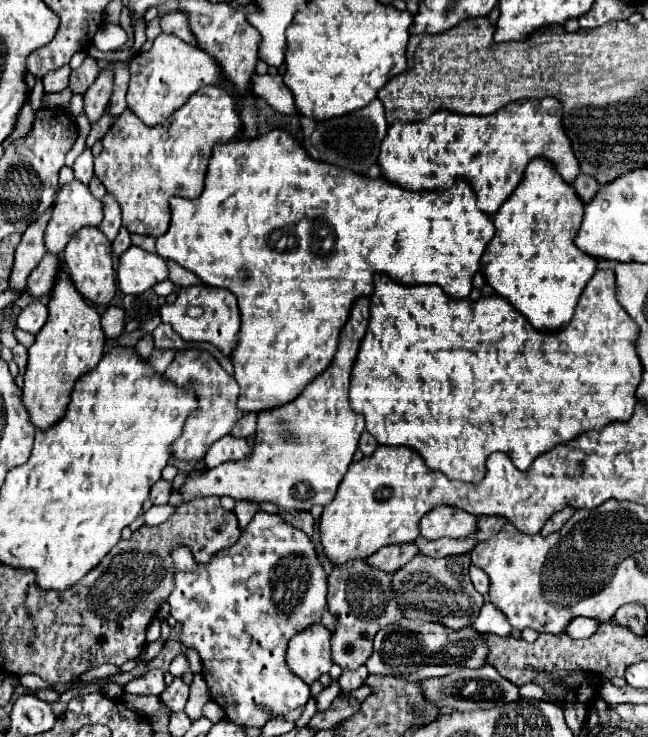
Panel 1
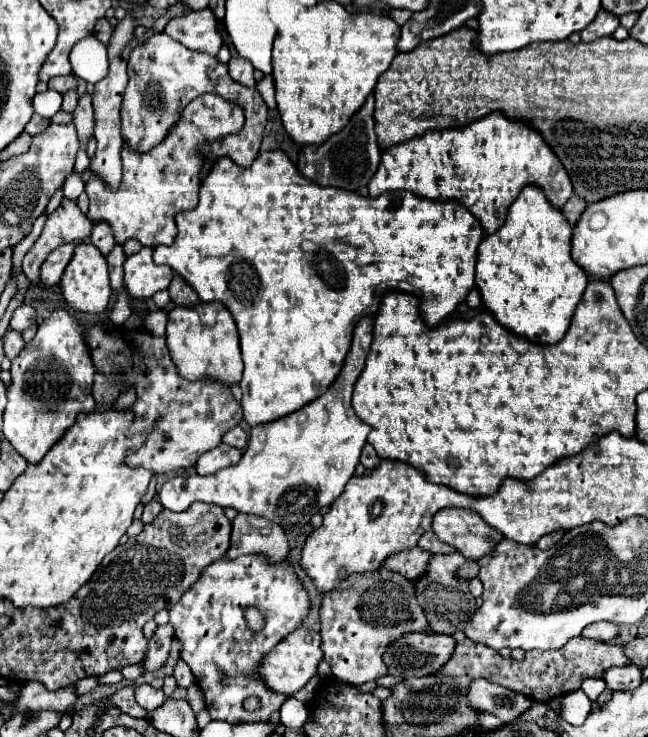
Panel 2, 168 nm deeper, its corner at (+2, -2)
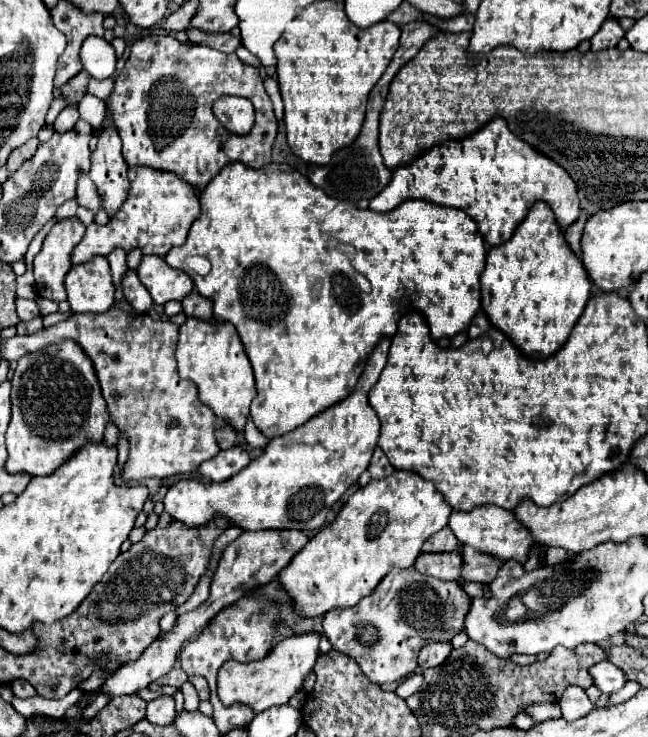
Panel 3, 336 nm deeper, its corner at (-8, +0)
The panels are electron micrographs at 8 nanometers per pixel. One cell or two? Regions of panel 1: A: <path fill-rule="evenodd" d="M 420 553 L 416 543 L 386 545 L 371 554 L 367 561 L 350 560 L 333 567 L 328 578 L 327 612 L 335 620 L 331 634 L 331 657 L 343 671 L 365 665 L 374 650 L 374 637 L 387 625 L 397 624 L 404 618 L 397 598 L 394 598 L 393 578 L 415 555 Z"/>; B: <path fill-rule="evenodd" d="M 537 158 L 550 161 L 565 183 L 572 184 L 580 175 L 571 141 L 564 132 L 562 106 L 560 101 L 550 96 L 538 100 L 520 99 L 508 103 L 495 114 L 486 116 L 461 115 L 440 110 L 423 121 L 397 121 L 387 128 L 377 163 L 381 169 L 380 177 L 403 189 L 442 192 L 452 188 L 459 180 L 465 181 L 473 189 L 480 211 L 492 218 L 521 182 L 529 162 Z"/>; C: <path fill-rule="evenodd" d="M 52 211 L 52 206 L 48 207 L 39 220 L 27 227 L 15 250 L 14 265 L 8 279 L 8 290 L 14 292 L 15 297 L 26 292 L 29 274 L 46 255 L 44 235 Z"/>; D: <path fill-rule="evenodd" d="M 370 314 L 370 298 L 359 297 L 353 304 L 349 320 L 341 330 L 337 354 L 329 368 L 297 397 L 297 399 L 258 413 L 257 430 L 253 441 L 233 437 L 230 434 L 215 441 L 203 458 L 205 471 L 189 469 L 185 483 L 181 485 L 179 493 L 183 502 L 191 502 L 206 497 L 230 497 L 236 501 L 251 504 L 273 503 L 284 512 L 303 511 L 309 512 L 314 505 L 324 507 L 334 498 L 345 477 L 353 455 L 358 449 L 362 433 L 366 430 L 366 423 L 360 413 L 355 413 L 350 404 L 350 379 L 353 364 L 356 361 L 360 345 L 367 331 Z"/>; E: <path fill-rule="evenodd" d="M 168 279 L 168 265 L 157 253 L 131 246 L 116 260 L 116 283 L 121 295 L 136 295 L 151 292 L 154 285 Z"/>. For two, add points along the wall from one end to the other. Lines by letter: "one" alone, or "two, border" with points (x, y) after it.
A: two, border (365, 561), (372, 566), (393, 574)
B: one
C: one
D: two, border (251, 441), (248, 455), (238, 460), (222, 462), (207, 468)
E: one

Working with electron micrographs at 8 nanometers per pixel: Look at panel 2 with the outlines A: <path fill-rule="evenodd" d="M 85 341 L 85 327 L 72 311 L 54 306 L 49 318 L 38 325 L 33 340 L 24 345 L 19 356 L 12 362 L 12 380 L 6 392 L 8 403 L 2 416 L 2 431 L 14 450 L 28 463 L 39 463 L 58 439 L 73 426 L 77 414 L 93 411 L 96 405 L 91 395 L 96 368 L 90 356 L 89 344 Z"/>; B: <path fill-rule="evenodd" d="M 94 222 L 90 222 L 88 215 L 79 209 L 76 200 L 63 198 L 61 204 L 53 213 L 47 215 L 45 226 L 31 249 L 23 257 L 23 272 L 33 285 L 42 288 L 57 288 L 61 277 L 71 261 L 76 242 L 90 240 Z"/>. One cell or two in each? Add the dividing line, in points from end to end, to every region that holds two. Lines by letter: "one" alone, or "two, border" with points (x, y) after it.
A: one
B: two, border (75, 242), (60, 244), (44, 259), (38, 271), (39, 284)

